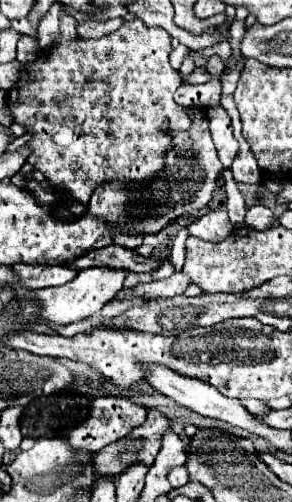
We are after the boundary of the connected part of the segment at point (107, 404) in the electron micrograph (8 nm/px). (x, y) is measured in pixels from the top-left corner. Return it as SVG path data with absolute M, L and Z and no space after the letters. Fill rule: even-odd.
M95 398L87 420L69 434L67 442L69 442L73 448L97 452L99 448L105 448L107 444L125 438L133 428L141 426L141 424L145 422L147 412L149 412L149 410L147 410L143 404L135 404L135 402L131 402L131 400L125 400L125 398Z

